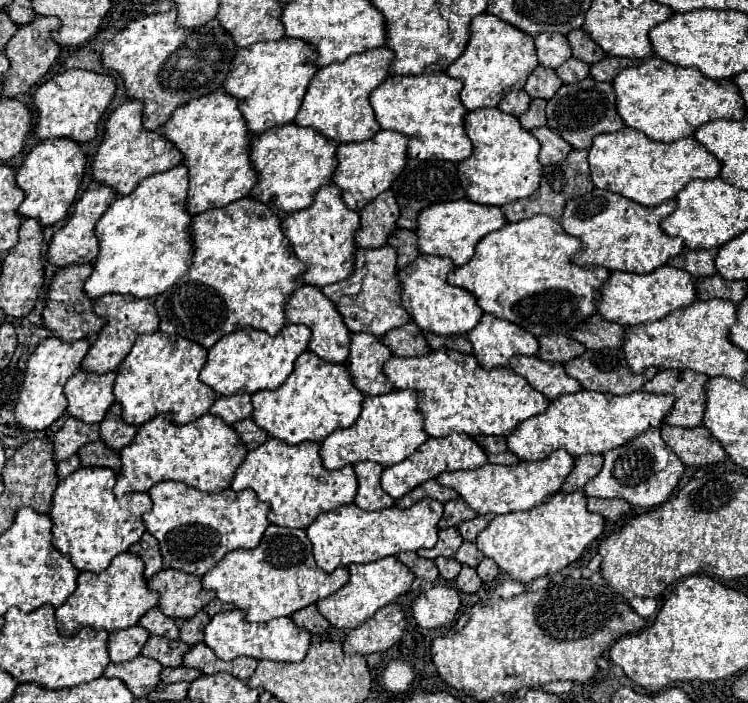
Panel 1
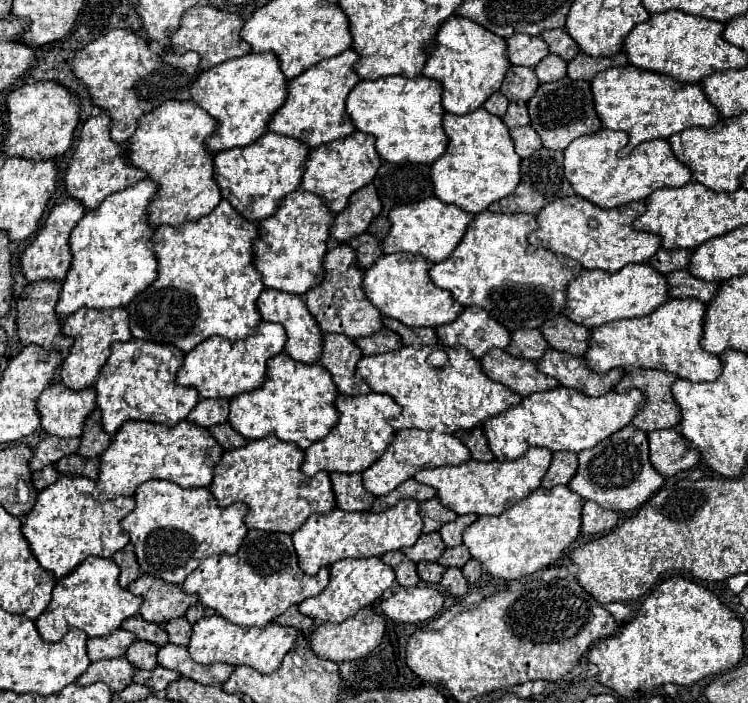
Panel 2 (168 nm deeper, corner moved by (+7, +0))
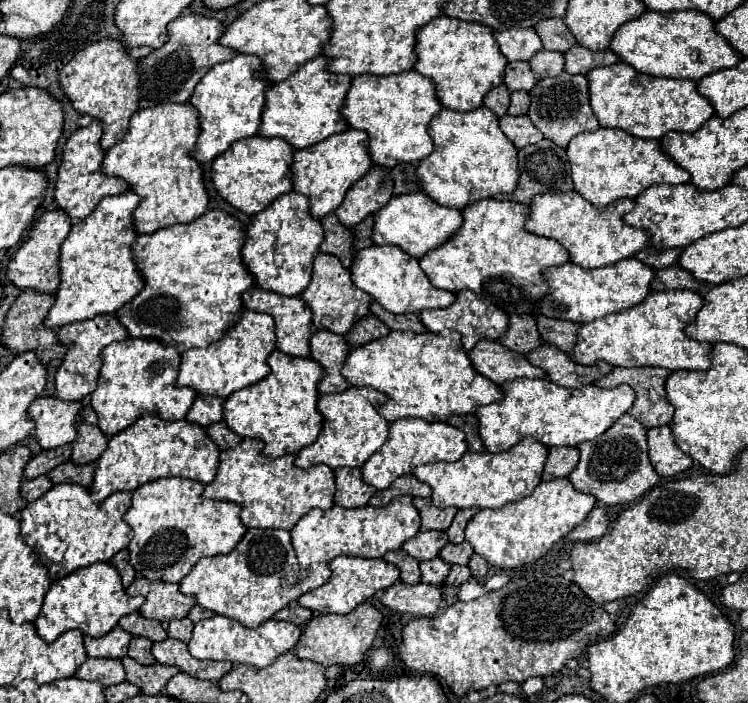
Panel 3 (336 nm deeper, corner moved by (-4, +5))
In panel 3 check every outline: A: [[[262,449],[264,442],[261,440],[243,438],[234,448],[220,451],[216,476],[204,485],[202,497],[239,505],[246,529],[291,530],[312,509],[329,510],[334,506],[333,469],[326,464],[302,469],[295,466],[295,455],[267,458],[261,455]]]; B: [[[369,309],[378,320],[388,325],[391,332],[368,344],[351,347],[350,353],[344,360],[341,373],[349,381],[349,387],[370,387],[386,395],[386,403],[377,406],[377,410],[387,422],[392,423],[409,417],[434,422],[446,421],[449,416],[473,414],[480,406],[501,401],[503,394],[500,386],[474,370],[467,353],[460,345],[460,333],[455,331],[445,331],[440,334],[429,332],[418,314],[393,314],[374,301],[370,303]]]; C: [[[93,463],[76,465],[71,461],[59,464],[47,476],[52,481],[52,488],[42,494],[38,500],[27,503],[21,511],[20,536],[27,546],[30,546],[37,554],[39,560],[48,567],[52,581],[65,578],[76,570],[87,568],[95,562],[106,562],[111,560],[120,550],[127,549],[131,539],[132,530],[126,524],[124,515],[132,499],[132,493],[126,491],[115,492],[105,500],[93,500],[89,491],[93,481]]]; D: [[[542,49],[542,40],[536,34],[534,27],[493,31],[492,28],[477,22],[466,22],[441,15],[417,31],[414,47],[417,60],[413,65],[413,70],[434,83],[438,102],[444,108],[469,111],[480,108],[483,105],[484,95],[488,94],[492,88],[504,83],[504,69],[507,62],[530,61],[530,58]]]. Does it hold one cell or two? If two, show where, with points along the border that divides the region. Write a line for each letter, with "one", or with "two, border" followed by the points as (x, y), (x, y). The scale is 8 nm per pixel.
A: one
B: two, border (391, 331), (409, 330), (426, 331)
C: two, border (53, 485), (55, 483), (73, 482), (88, 489)
D: two, border (493, 31), (492, 38), (507, 61)

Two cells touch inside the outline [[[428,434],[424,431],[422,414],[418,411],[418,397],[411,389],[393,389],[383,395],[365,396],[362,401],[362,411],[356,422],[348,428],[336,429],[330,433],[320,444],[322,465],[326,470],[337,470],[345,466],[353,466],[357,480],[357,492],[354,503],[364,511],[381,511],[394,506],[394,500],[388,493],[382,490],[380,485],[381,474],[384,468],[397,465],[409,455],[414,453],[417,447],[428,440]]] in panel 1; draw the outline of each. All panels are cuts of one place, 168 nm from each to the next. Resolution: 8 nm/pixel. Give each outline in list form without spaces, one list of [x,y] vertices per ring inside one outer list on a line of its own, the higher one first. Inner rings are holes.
[[[393,389],[383,395],[365,396],[356,422],[351,427],[330,433],[320,444],[319,452],[326,470],[337,470],[364,461],[386,468],[407,459],[428,437],[422,414],[418,411],[417,394],[411,389]]]
[[[359,462],[353,465],[357,480],[354,503],[364,511],[381,511],[394,506],[394,500],[380,485],[384,466],[374,462]]]

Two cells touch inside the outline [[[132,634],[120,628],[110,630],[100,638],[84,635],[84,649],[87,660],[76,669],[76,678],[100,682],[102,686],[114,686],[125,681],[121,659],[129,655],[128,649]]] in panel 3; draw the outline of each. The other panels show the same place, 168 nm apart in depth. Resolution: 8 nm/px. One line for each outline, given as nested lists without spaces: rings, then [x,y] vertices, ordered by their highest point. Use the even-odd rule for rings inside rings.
[[[120,625],[110,630],[108,634],[100,638],[84,635],[84,649],[86,655],[91,658],[112,658],[121,660],[129,655],[128,649],[132,634],[120,628]]]
[[[88,657],[83,664],[76,669],[76,678],[100,682],[102,686],[114,686],[125,681],[122,661],[112,658]]]

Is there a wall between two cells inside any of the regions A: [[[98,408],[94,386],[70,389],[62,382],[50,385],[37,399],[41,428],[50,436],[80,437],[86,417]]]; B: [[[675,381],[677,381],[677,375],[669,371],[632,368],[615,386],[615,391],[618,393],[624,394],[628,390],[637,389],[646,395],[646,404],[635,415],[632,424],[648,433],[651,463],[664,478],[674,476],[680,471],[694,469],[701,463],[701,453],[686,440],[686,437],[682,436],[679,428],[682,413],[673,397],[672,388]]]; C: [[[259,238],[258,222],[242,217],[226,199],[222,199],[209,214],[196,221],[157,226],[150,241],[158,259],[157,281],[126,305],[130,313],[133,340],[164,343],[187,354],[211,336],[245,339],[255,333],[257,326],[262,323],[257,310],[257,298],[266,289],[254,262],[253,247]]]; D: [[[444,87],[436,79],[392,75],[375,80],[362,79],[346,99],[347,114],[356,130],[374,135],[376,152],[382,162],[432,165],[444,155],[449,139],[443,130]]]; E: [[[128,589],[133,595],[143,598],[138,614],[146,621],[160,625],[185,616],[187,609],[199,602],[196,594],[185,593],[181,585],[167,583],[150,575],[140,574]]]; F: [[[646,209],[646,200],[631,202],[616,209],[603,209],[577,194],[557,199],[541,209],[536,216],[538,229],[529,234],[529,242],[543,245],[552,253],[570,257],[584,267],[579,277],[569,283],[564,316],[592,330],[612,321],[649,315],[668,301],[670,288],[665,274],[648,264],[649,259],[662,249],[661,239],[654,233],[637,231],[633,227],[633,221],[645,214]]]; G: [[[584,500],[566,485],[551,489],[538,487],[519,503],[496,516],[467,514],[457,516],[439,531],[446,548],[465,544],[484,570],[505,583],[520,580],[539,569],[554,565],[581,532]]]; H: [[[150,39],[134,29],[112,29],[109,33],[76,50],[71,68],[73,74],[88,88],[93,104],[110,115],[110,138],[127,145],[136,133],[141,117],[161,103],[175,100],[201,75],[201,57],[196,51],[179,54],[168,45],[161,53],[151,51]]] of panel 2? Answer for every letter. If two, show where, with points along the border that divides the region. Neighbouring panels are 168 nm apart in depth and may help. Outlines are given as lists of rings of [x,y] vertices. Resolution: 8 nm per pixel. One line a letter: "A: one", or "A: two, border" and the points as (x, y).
A: one
B: two, border (678, 427), (676, 425), (670, 428), (655, 429), (648, 433)
C: one
D: one
E: one
F: two, border (647, 263), (625, 264), (613, 272), (600, 269), (584, 270)
G: two, border (479, 518), (462, 533), (463, 543)
H: one

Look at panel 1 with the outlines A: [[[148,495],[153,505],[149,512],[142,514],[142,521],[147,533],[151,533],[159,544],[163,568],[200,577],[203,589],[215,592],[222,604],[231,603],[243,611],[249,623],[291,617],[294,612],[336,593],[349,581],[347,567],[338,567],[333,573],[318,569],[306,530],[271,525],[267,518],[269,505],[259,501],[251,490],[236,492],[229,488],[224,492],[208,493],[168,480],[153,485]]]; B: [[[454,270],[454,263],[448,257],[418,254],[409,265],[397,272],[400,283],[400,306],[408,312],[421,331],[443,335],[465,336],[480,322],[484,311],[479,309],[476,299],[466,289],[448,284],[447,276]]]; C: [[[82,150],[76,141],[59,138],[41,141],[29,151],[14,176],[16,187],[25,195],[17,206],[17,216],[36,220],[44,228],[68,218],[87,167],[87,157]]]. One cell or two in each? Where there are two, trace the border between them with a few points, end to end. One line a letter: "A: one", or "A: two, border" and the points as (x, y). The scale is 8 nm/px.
A: two, border (270, 525), (263, 531), (261, 539), (256, 546), (237, 548), (228, 552), (201, 578)
B: one
C: one

